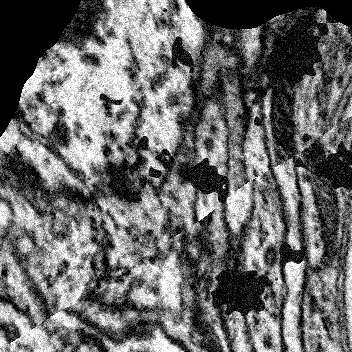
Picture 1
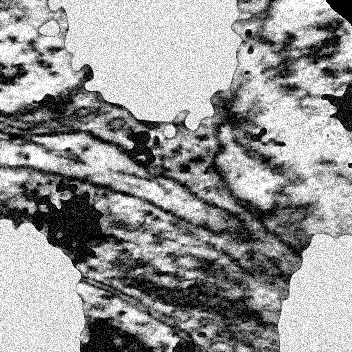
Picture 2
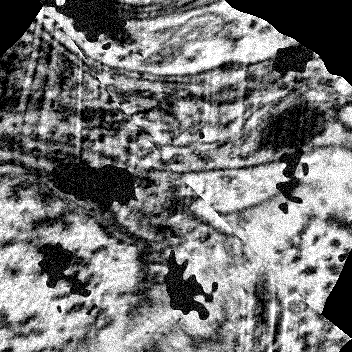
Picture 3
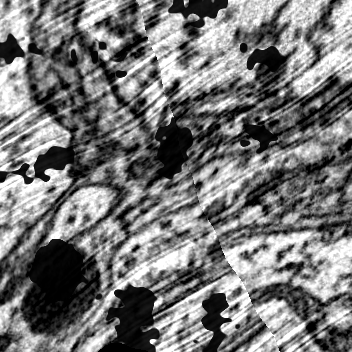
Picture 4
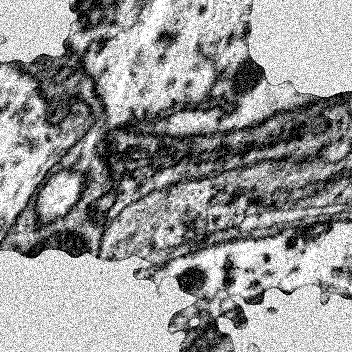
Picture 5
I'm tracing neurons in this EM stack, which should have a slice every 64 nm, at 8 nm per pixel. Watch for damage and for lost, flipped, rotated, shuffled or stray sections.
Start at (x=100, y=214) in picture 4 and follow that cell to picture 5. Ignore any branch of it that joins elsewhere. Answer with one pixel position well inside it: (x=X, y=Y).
(x=61, y=193)

